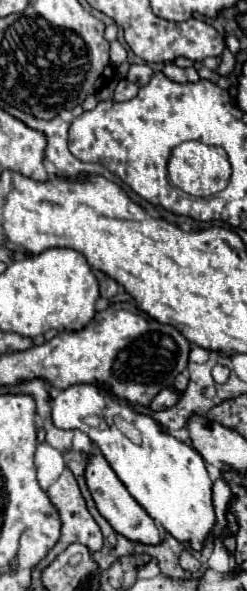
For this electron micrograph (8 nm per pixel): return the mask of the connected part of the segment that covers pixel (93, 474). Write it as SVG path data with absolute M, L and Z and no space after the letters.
M94 452L90 454L88 458L88 464L86 464L86 472L84 472L84 478L86 478L86 484L88 484L88 490L100 510L100 514L110 522L110 526L126 536L128 540L138 540L142 544L158 544L162 540L162 534L160 534L160 528L156 526L156 522L148 516L148 512L130 496L130 492L126 490L126 486L120 482L120 478L116 476L116 472L110 468L108 460L100 454L100 452Z

